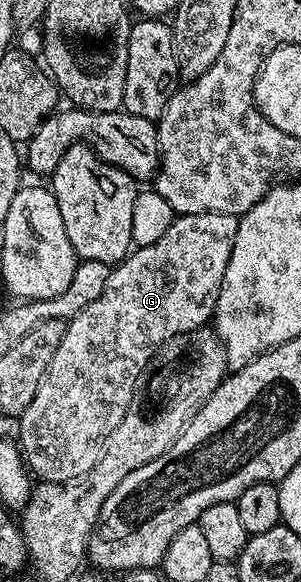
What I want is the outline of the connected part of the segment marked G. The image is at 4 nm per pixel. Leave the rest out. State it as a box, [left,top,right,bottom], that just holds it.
[18,213,238,481]

